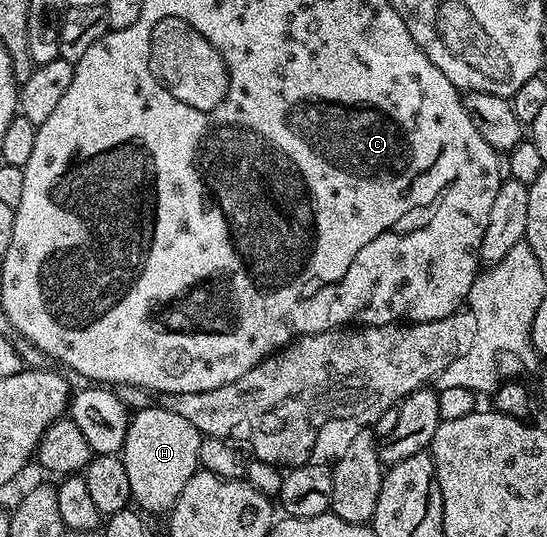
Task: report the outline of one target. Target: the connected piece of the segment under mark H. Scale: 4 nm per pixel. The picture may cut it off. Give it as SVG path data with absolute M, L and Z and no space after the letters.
M156 405L143 407L130 416L121 458L125 473L129 473L131 498L140 512L148 516L170 512L177 497L181 497L181 489L185 489L185 481L200 470L199 450L203 438L197 428L177 413Z

